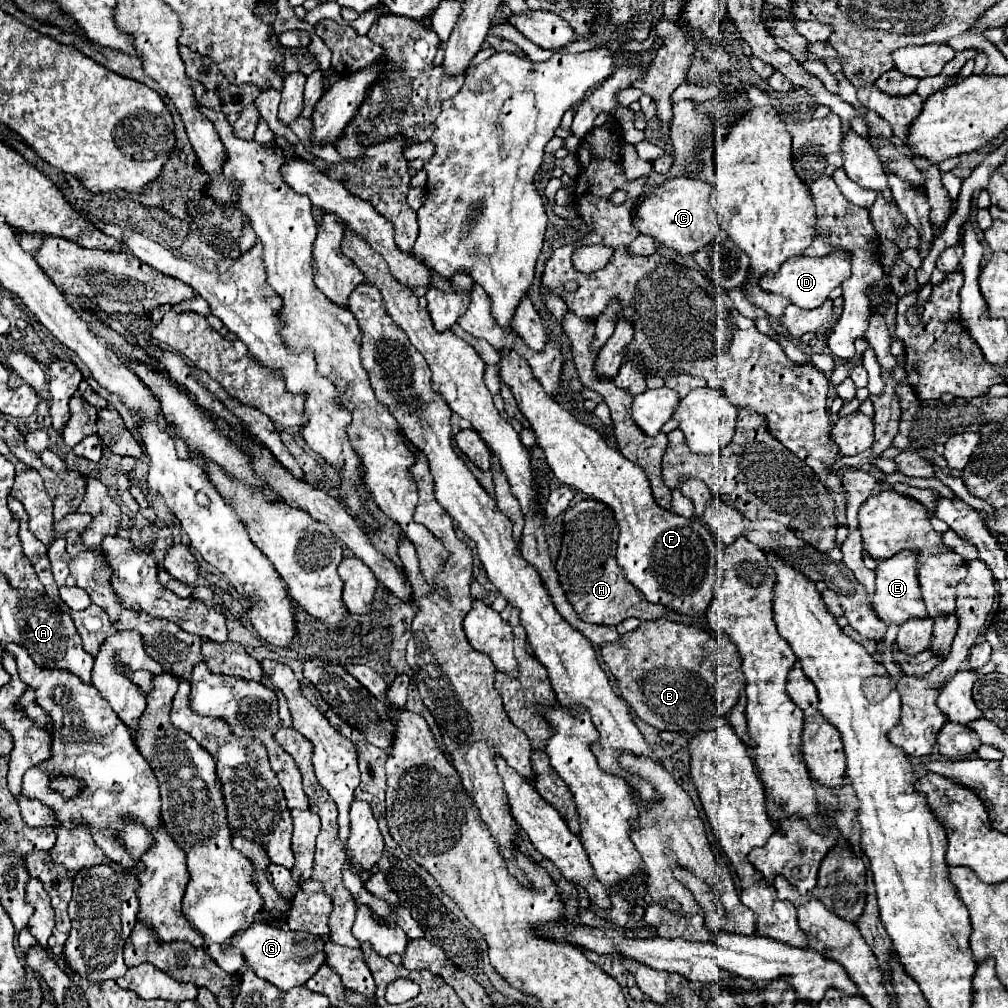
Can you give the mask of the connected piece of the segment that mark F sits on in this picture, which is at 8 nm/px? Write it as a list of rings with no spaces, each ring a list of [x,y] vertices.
[[[515,352],[501,354],[499,376],[511,388],[519,410],[529,420],[555,478],[561,484],[577,488],[589,498],[601,500],[613,508],[621,530],[617,562],[623,568],[625,578],[633,582],[649,602],[663,604],[689,616],[703,614],[713,598],[713,586],[717,582],[715,576],[719,576],[719,544],[709,528],[695,518],[677,516],[659,508],[641,468],[623,458],[619,450],[607,446],[593,428],[577,422],[565,408],[547,396],[523,356]]]

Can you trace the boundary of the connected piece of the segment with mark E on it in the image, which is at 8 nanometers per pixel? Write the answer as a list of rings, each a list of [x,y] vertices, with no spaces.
[[[899,552],[887,560],[881,560],[877,566],[877,582],[875,582],[875,598],[873,598],[873,608],[877,616],[887,622],[887,624],[903,624],[909,618],[925,618],[927,610],[921,600],[921,588],[919,588],[919,578],[917,578],[917,564],[919,554],[917,552]]]

